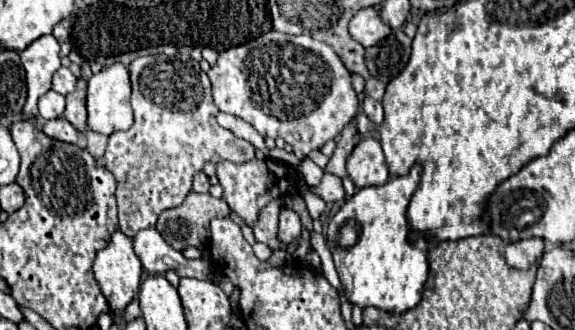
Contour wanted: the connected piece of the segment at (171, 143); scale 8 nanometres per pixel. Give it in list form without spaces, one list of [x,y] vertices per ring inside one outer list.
[[[181,53],[175,57],[147,55],[147,57],[135,59],[129,65],[129,71],[131,71],[131,85],[133,85],[131,107],[135,113],[135,123],[127,131],[115,131],[109,135],[109,143],[105,149],[105,167],[117,179],[119,229],[125,235],[135,237],[137,231],[147,229],[149,225],[155,225],[161,211],[179,207],[183,203],[183,199],[191,191],[193,175],[201,171],[207,161],[247,163],[255,157],[255,147],[217,123],[215,117],[219,115],[219,109],[211,95],[209,77],[195,59]]]

